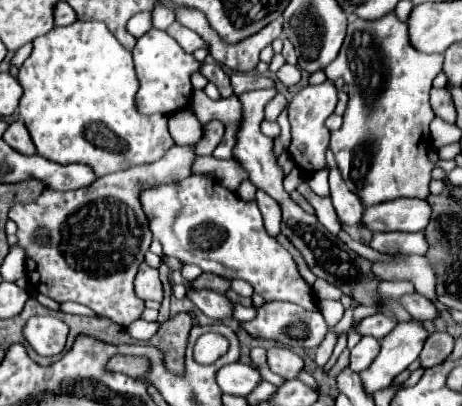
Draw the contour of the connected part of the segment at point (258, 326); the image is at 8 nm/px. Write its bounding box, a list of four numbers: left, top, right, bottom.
[242,301,328,349]

